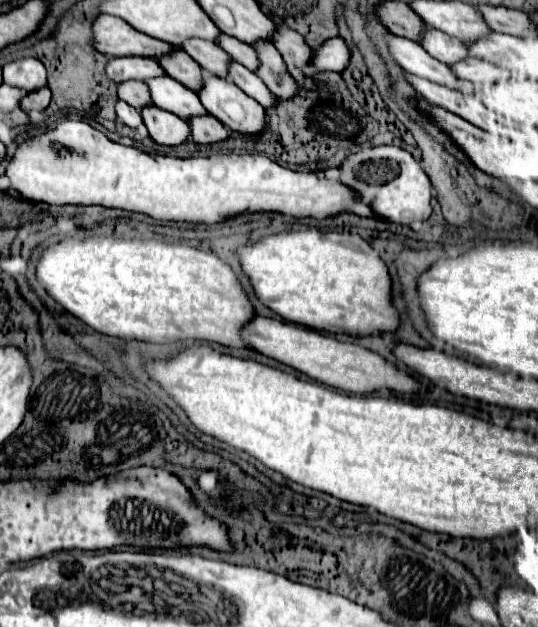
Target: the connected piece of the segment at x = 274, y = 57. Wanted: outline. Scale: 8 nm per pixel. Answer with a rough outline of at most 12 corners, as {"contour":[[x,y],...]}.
{"contour":[[258,44],[256,74],[278,94],[294,98],[298,86],[286,70],[280,52]]}

